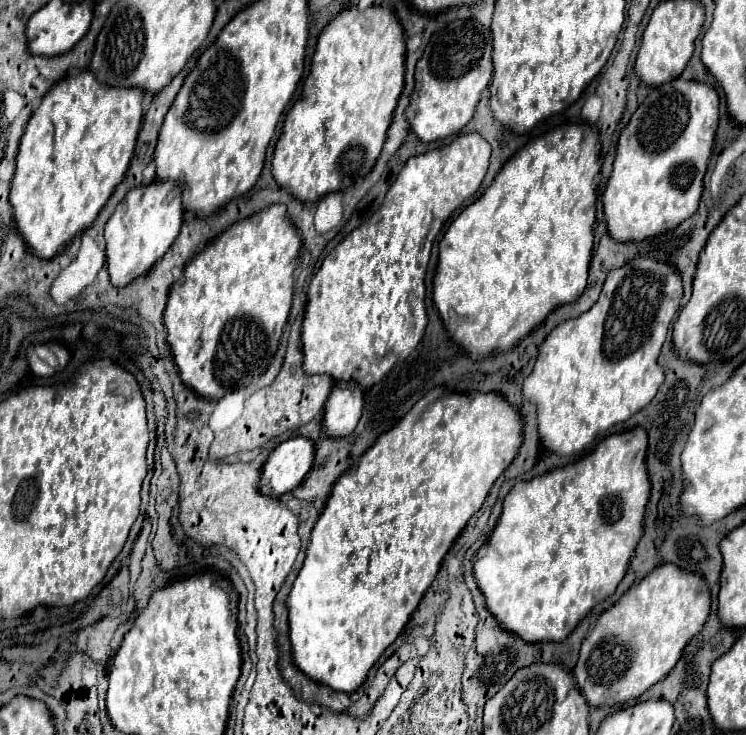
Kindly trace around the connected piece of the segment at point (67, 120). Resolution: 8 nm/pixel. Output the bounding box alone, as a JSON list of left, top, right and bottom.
[10,70,144,258]

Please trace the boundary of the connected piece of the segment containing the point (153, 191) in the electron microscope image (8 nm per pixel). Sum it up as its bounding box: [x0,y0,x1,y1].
[104,180,182,286]

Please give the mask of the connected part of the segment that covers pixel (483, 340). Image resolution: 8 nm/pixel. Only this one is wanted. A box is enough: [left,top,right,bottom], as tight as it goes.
[432,122,600,360]

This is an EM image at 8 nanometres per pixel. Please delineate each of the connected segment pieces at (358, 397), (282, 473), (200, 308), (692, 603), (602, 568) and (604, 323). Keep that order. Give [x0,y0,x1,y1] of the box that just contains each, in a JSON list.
[[324,382,364,438],[260,438,314,496],[164,204,302,400],[574,564,710,706],[472,428,652,642],[524,258,682,456]]

